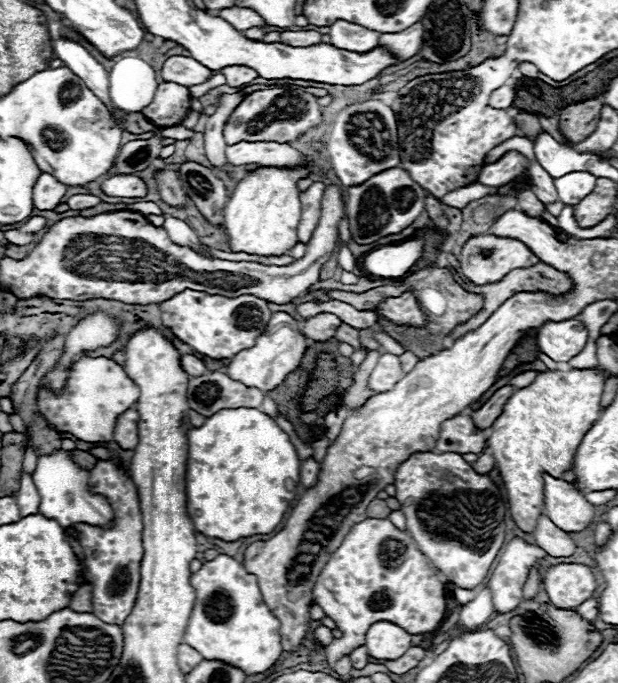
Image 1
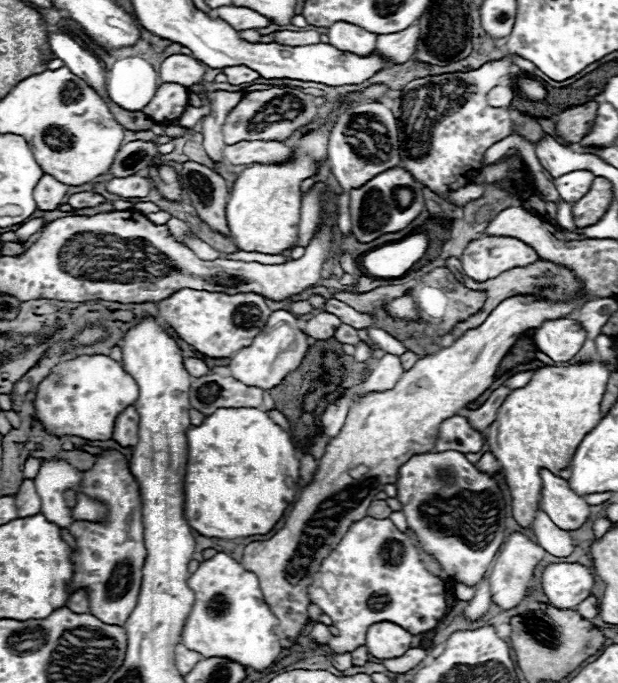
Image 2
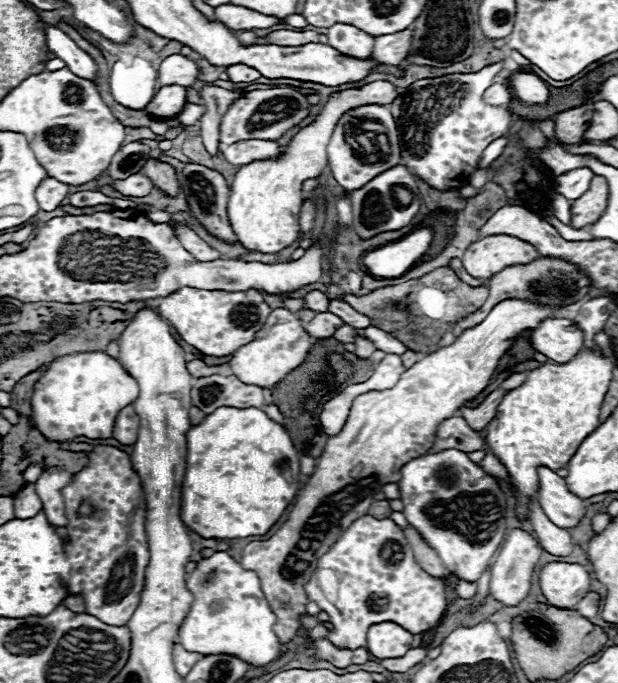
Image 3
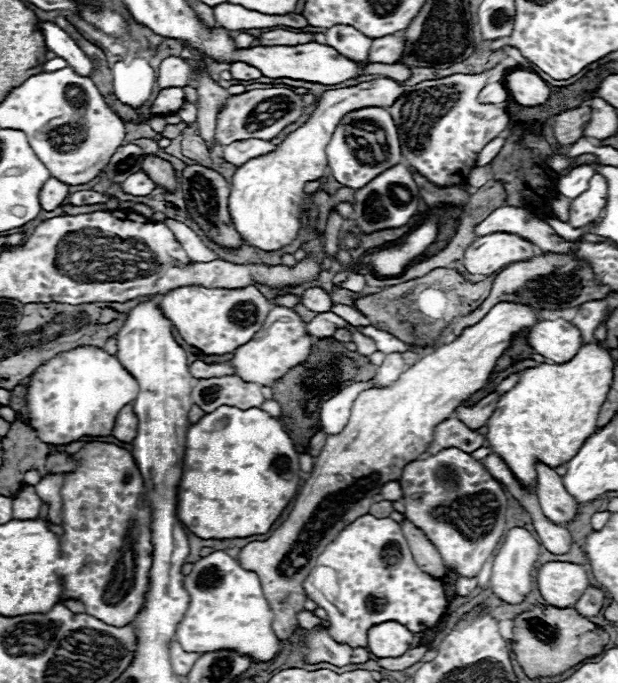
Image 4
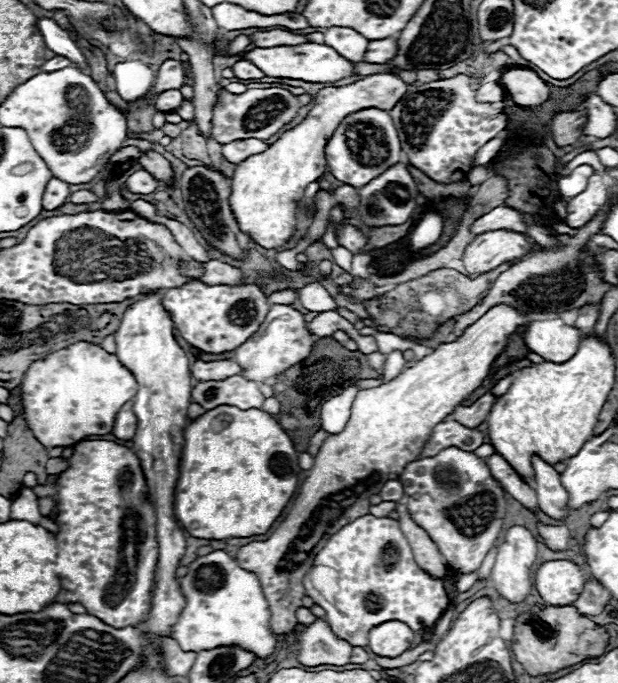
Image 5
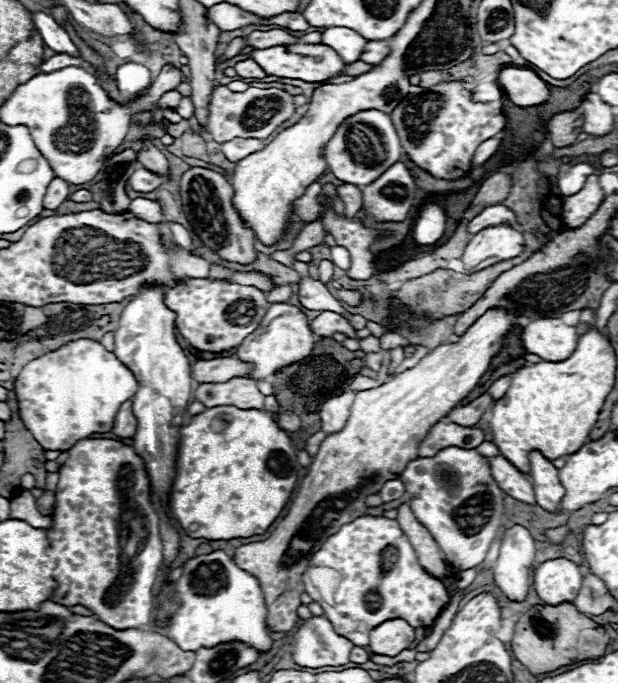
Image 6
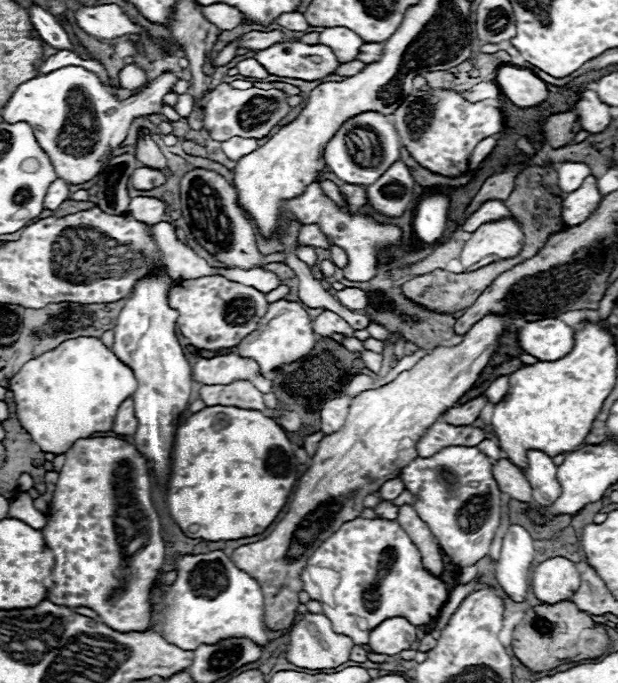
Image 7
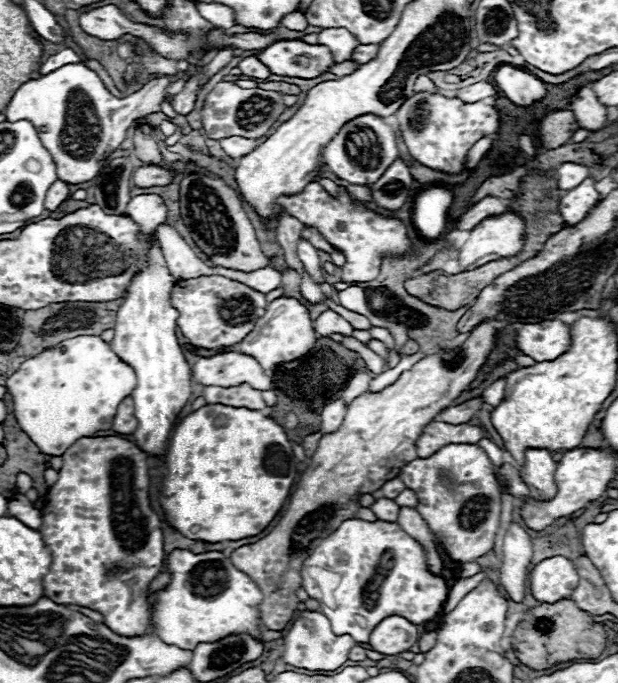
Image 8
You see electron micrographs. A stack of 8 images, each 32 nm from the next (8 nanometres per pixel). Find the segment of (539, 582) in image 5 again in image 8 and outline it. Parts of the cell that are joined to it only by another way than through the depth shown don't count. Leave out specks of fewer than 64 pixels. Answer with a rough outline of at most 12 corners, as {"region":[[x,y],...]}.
{"region":[[552,556],[530,572],[532,596],[540,602],[568,600],[578,570]]}

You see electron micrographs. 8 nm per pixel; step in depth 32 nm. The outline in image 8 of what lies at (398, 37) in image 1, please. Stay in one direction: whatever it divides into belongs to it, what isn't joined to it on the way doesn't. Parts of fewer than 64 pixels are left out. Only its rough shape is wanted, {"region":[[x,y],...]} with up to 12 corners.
{"region":[[360,44],[352,60],[374,60],[380,44]]}

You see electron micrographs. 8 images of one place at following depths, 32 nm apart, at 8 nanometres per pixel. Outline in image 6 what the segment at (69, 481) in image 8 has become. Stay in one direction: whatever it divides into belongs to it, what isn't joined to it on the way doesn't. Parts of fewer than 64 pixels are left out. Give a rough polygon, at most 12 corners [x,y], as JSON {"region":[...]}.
{"region":[[78,440],[56,486],[56,604],[142,628],[162,564],[142,458]]}

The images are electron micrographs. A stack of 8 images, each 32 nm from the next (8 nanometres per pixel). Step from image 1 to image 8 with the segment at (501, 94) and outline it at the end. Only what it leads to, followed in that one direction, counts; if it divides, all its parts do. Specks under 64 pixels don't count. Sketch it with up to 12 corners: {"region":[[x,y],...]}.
{"region":[[490,82],[456,90],[464,102],[478,102],[496,96]]}

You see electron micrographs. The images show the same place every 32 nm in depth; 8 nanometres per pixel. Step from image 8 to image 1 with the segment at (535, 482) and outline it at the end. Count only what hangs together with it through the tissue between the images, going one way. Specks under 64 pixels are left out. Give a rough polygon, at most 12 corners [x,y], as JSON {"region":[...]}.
{"region":[[544,474],[546,516],[564,532],[594,522],[594,506]]}

